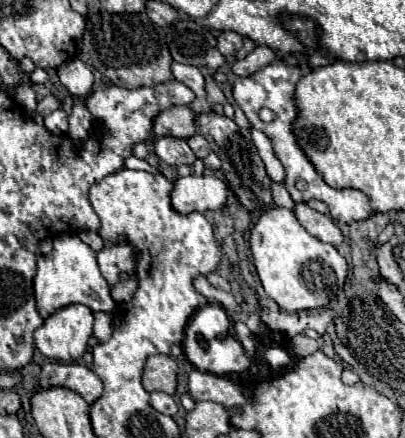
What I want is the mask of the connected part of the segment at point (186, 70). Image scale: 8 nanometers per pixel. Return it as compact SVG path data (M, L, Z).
M173 62L173 76L175 80L183 82L185 86L189 86L197 98L205 96L205 80L203 80L203 74L195 68L195 66L187 66L187 64L179 64L179 62Z

